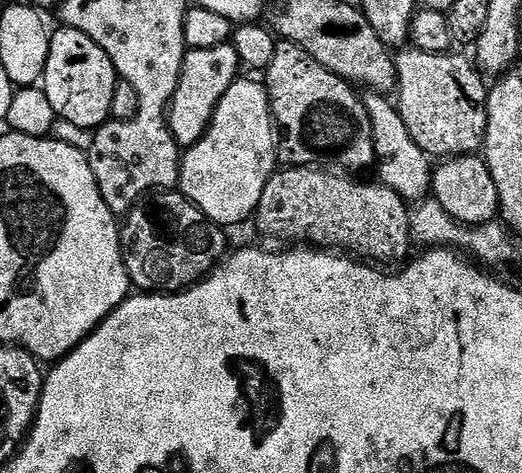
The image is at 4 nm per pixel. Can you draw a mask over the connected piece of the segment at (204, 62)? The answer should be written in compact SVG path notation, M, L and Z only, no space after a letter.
M228 42L213 50L193 48L188 51L181 78L177 82L177 90L171 99L170 108L167 109L167 127L180 149L197 146L197 142L205 138L219 103L240 76L241 65L234 43Z

